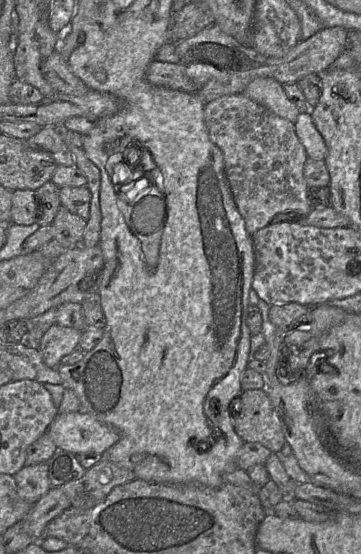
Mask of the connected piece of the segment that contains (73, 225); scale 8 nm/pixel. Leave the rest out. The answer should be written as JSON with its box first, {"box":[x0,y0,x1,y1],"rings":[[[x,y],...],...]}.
{"box":[53,206,86,249],"rings":[[[60,206],[53,222],[54,240],[64,248],[71,249],[81,244],[86,228],[86,220]]]}

